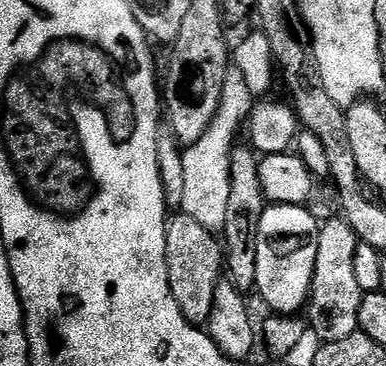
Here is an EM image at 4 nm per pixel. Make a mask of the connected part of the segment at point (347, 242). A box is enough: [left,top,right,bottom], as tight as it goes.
[308,217,364,343]

